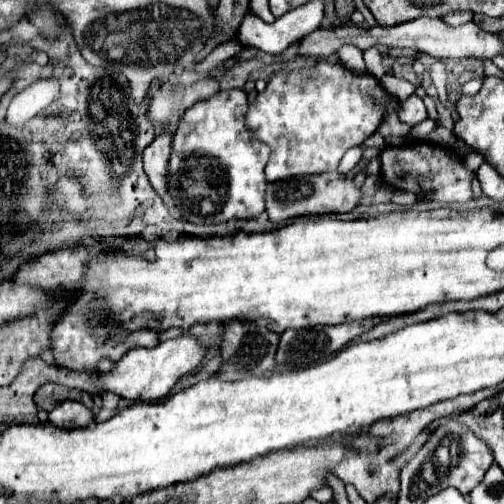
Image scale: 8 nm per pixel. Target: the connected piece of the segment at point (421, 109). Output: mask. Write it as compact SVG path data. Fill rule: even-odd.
M417 94L409 96L403 104L397 104L397 112L399 112L399 120L409 126L417 126L419 122L427 120L427 108Z

